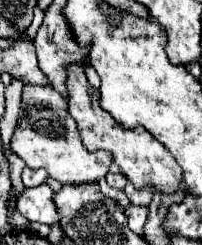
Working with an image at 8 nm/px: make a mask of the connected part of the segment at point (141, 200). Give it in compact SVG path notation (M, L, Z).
M126 184L124 188L128 200L134 204L134 206L148 206L150 200L152 200L152 190L150 188L134 188L132 184Z

